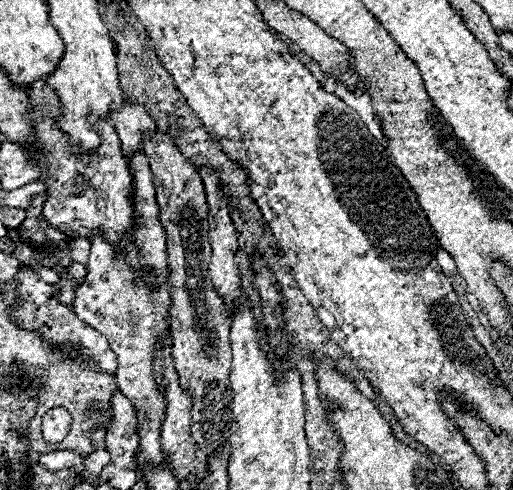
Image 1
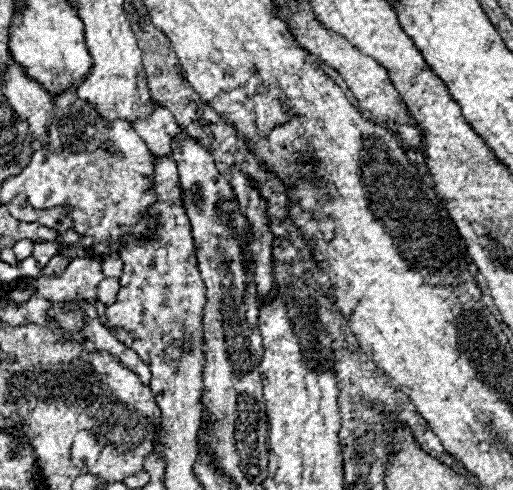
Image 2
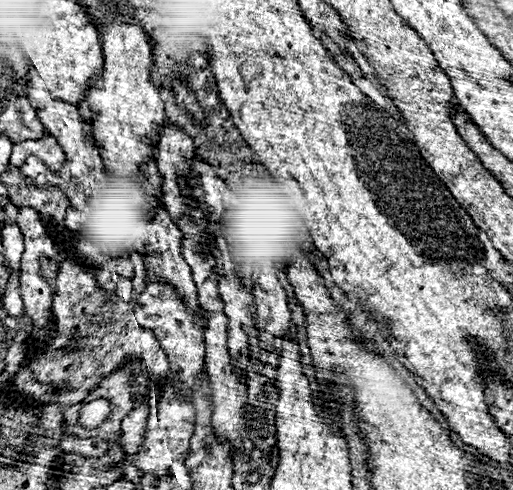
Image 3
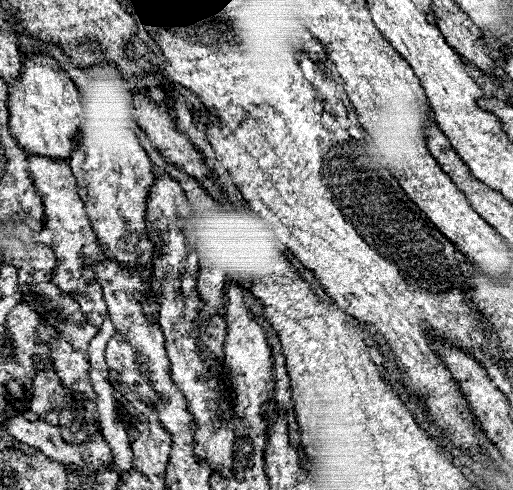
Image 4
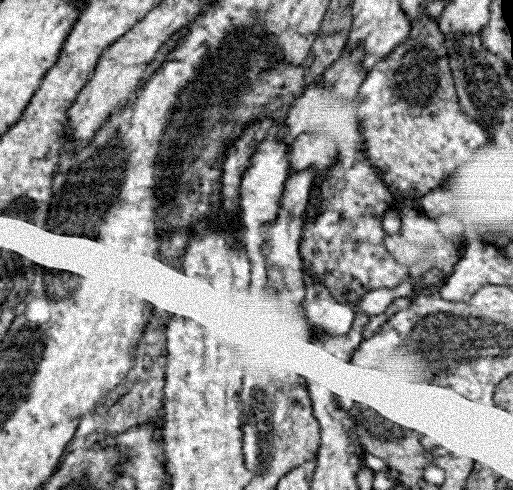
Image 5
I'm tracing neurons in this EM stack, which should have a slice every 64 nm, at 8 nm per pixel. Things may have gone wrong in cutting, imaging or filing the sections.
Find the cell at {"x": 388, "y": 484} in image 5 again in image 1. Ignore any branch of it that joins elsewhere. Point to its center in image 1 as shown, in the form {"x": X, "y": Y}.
{"x": 52, "y": 462}

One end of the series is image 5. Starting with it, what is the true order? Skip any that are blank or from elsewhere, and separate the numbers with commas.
5, 2, 1, 3, 4

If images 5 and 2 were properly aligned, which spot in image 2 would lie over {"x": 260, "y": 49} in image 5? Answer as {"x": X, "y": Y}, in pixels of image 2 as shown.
{"x": 240, "y": 80}

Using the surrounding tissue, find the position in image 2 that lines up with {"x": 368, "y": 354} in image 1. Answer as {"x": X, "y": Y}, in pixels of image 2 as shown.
{"x": 401, "y": 370}

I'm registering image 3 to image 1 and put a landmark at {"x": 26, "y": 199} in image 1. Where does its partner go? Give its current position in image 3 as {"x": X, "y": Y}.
{"x": 66, "y": 186}

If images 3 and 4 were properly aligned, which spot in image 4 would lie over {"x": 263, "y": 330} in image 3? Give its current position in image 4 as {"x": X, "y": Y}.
{"x": 235, "y": 359}

